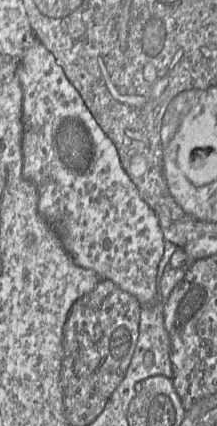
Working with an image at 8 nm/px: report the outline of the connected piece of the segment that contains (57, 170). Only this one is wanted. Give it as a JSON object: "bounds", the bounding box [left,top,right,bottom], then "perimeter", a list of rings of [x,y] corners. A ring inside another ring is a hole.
{"bounds":[18,41,164,306],"perimeter":[[[39,41],[25,51],[18,66],[18,78],[23,92],[22,103],[22,173],[31,181],[38,190],[38,210],[42,217],[56,231],[65,248],[74,262],[83,268],[95,271],[101,279],[108,279],[117,284],[122,290],[133,295],[141,306],[153,306],[164,302],[160,298],[160,286],[157,278],[158,265],[164,254],[163,233],[154,211],[142,200],[139,192],[124,170],[117,148],[110,138],[104,133],[86,107],[78,91],[67,79],[62,67],[56,62],[54,55],[47,50]]]}

